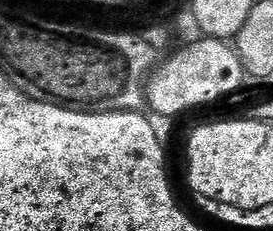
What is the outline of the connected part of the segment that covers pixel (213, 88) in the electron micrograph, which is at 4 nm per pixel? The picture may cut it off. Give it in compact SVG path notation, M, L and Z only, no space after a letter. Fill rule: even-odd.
M203 37L181 46L171 58L156 69L147 81L147 106L157 115L177 116L207 102L217 102L241 89L247 75L238 51L228 42Z

